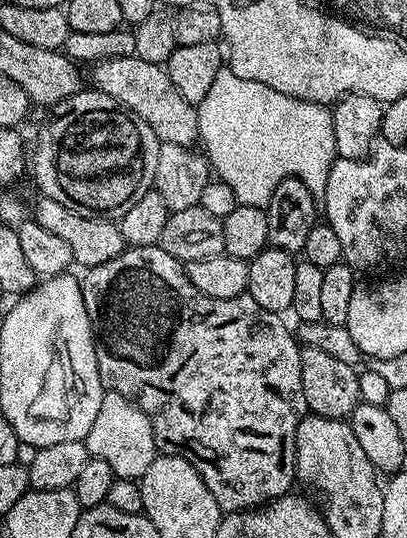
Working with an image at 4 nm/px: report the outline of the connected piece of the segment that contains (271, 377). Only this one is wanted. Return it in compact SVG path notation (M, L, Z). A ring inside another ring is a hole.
M161 244L123 248L122 253L116 255L116 259L108 259L108 263L91 265L83 273L86 274L81 274L80 284L84 295L84 307L88 307L88 315L94 328L96 363L103 390L124 395L124 399L136 403L149 415L159 454L171 453L188 459L188 463L192 463L192 467L200 471L208 491L212 491L212 499L216 499L223 514L253 509L291 492L296 485L294 471L296 427L302 422L303 417L307 416L308 410L304 399L302 349L292 329L282 322L283 318L272 311L264 311L264 307L260 307L260 303L256 303L256 299L248 295L236 299L212 299L196 291L196 287L192 287L188 279L185 264L168 255L168 251L164 251Z

